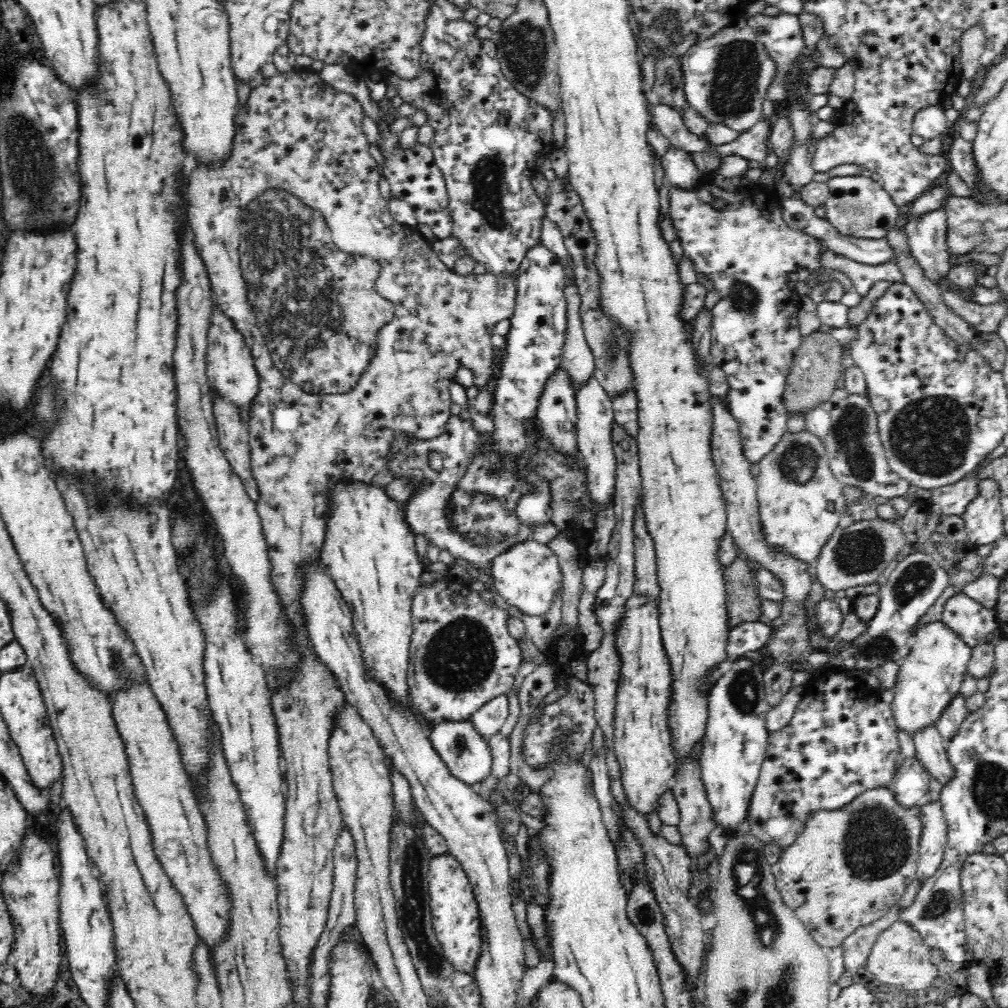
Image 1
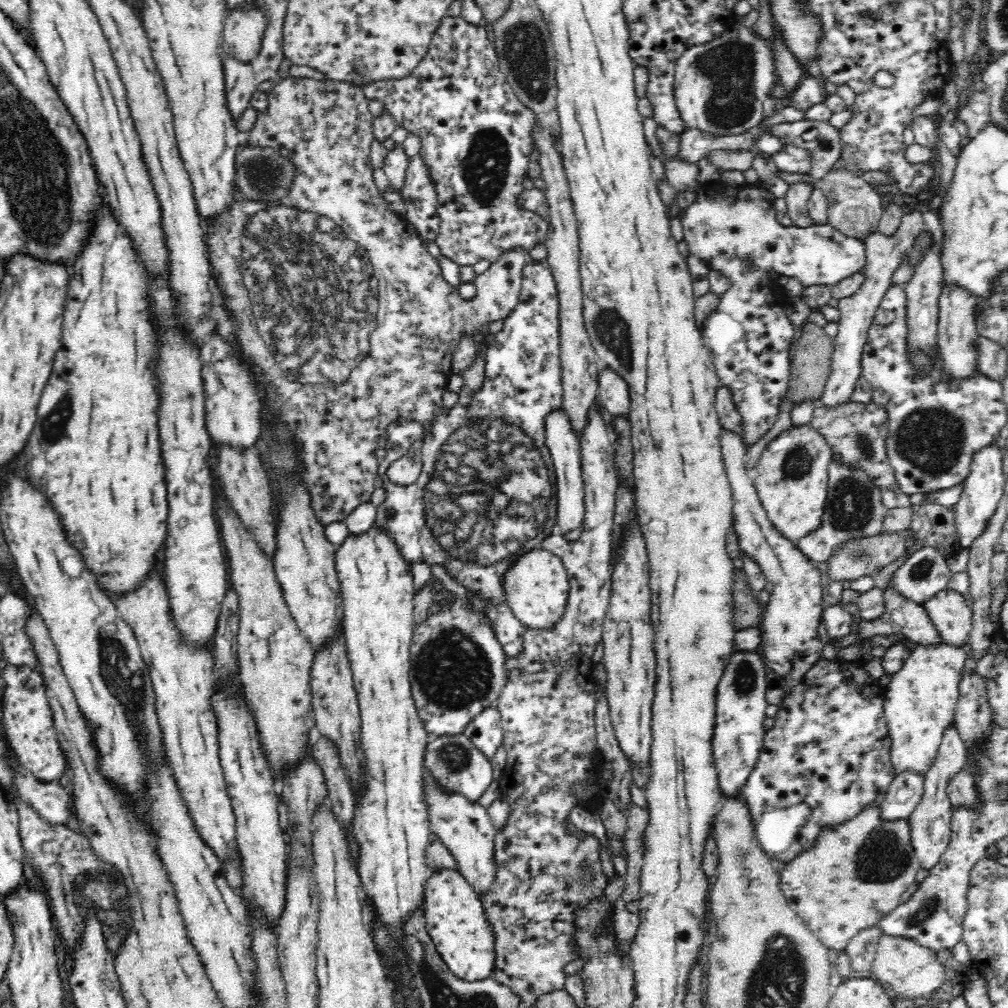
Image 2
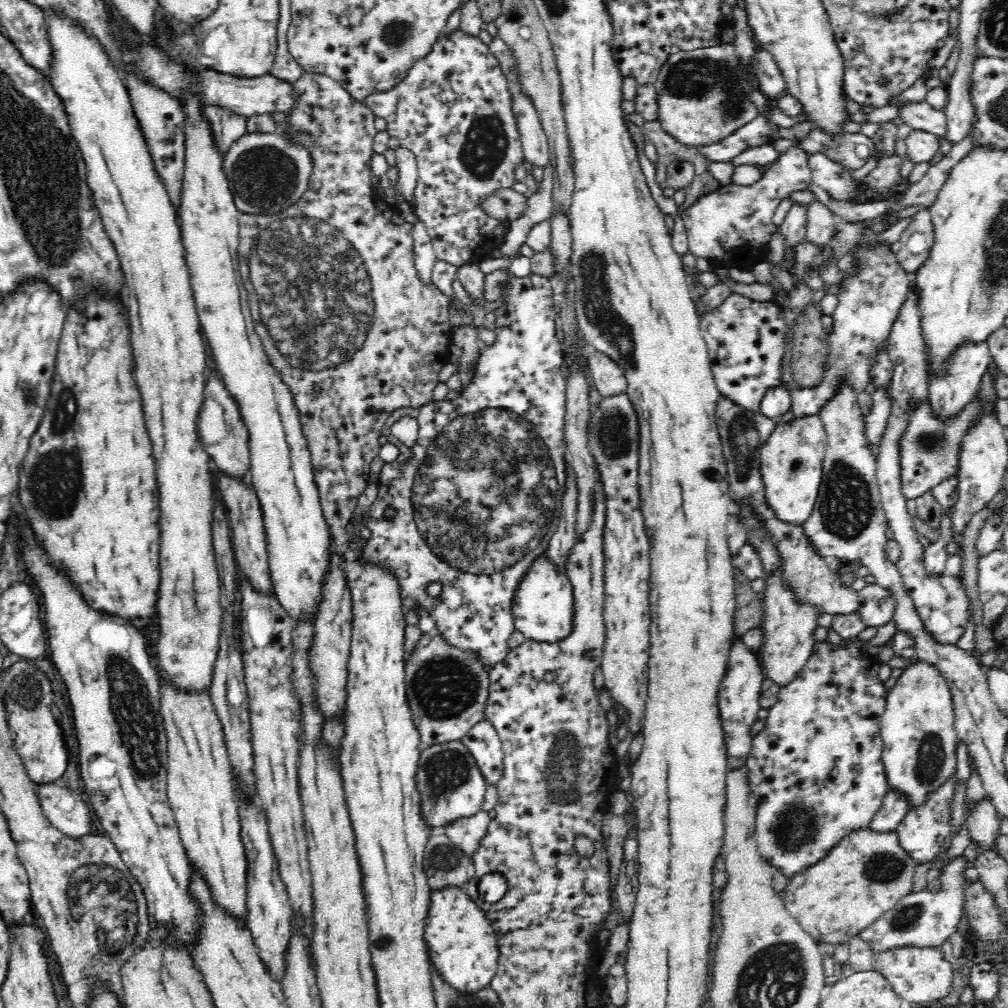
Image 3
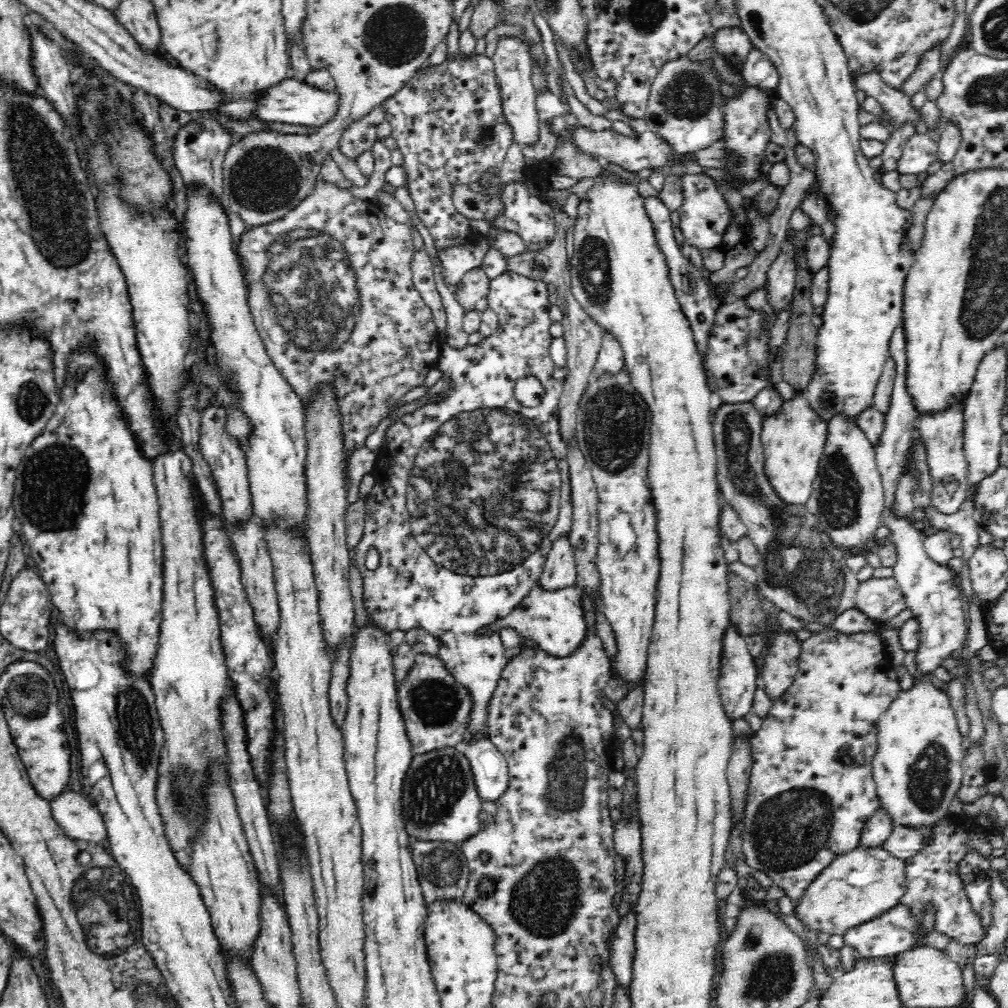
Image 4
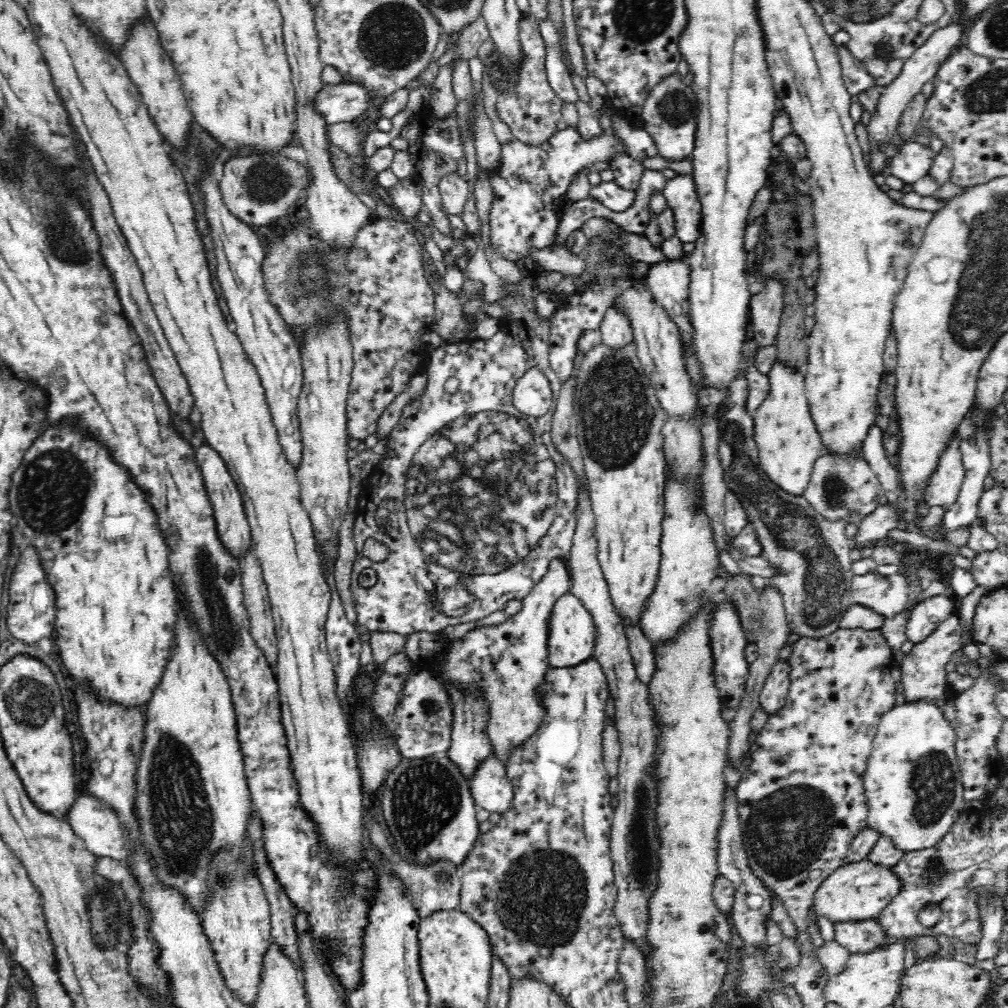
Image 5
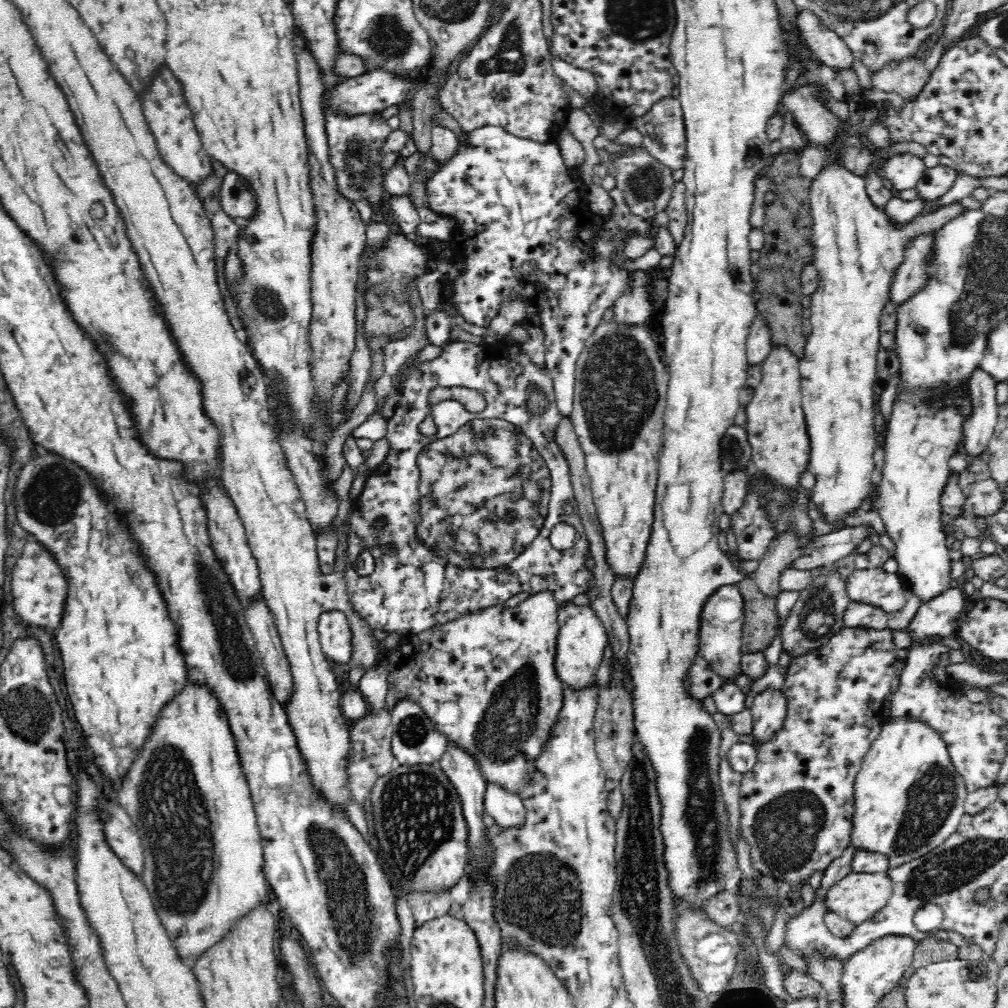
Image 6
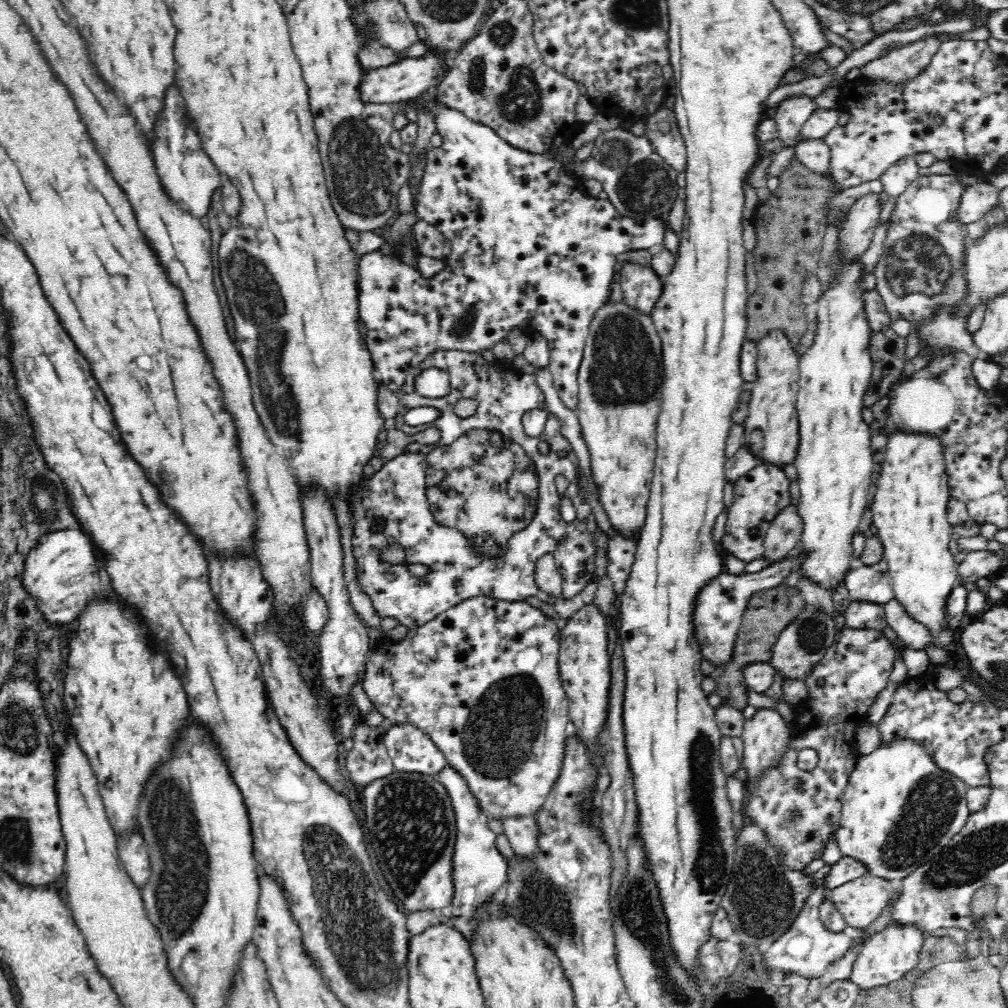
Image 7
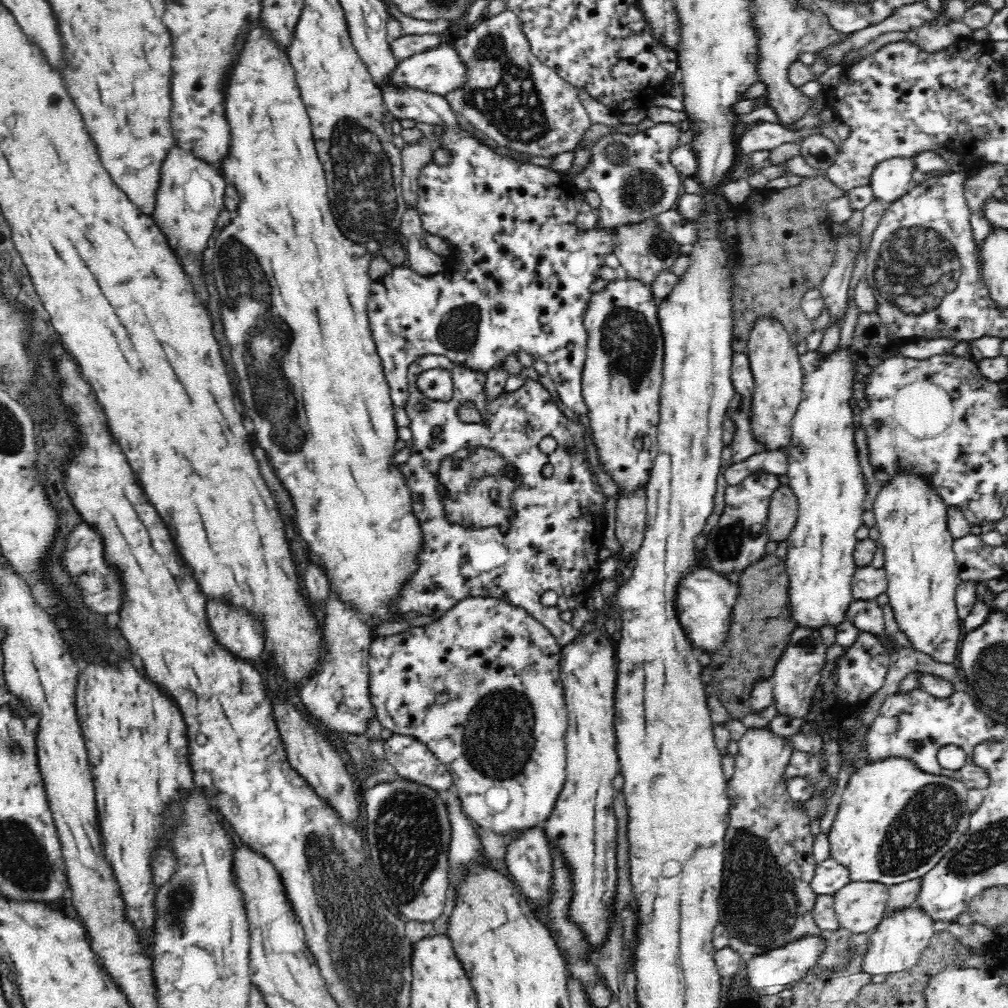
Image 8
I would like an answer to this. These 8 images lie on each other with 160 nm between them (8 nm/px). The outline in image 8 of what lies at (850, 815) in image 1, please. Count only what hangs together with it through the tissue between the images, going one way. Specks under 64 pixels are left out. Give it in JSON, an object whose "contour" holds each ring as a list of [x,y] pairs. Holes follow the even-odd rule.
{"contour":[[[850,881],[833,894],[833,905],[841,929],[851,934],[875,930],[885,913],[891,885]]]}

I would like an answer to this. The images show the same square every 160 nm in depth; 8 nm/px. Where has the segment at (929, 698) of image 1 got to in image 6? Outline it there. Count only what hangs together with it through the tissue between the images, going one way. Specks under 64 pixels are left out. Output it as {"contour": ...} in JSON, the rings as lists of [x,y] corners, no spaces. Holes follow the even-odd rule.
{"contour":[[[913,716],[889,717],[861,765],[854,782],[857,798],[852,828],[852,845],[856,845],[858,850],[886,853],[890,857],[888,868],[892,868],[929,853],[956,832],[961,816],[965,813],[964,804],[969,793],[963,778],[954,768],[946,741],[928,722]]]}

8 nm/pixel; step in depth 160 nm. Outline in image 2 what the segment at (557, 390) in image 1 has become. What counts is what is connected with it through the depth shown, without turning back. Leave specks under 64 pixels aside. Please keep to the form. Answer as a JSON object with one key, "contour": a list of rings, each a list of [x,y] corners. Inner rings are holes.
{"contour":[[[564,407],[552,409],[543,418],[546,447],[551,453],[554,470],[556,470],[557,523],[561,534],[580,528],[585,516],[585,486],[581,473],[581,447],[576,429],[572,426],[570,415]]]}

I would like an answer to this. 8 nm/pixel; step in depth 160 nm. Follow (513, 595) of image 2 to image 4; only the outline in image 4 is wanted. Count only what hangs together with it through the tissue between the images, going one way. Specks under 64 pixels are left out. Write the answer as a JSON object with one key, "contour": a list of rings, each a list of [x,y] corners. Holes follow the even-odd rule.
{"contour":[[[540,581],[535,582],[518,606],[504,620],[496,622],[494,630],[502,628],[512,628],[523,638],[533,642],[539,650],[546,651],[551,656],[570,656],[572,651],[580,646],[585,635],[585,620],[578,586],[574,584],[546,589]]]}

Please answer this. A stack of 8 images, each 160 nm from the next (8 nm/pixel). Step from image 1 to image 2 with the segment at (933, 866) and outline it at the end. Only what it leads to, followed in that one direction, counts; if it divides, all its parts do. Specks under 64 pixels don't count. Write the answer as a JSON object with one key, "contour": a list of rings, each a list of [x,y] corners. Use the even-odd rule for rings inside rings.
{"contour":[[[953,721],[950,726],[946,726],[935,757],[924,774],[925,794],[922,796],[920,804],[916,806],[914,812],[908,818],[910,829],[912,829],[912,845],[914,845],[914,852],[922,870],[932,869],[940,860],[942,854],[946,852],[950,842],[952,804],[948,795],[946,795],[946,781],[950,775],[958,772],[966,764],[967,748],[960,735],[957,724]]]}

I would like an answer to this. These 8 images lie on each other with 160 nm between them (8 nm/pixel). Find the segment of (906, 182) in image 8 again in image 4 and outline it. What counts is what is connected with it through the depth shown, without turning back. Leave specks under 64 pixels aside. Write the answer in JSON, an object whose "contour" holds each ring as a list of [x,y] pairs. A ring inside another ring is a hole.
{"contour":[[[916,132],[906,141],[897,171],[902,175],[925,174],[937,156],[937,141],[928,133]]]}

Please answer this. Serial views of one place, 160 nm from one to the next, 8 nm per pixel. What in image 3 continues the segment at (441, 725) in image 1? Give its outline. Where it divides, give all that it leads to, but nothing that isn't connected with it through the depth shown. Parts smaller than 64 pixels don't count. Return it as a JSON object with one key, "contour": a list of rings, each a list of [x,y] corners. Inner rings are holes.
{"contour":[[[462,740],[424,746],[416,778],[422,797],[422,817],[432,828],[442,827],[462,815],[475,815],[484,802],[484,794],[489,785],[474,755]]]}

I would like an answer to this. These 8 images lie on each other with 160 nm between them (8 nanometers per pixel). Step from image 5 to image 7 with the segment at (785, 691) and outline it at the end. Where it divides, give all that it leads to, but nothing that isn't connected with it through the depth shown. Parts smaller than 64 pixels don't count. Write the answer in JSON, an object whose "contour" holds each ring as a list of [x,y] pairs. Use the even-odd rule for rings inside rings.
{"contour":[[[757,708],[756,714],[746,720],[744,724],[744,733],[742,734],[743,740],[743,760],[741,768],[748,772],[747,779],[745,780],[746,786],[754,784],[753,780],[766,768],[775,765],[786,750],[787,742],[791,729],[788,728],[786,720],[780,716],[780,712],[776,712],[774,708]]]}

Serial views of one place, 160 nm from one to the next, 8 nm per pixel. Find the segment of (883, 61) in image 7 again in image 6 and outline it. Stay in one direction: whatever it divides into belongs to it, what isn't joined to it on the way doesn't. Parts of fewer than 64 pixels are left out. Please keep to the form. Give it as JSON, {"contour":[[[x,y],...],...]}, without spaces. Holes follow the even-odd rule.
{"contour":[[[914,56],[906,62],[890,64],[876,74],[869,72],[871,84],[885,92],[897,92],[907,102],[914,102],[931,76],[925,62],[926,57]]]}

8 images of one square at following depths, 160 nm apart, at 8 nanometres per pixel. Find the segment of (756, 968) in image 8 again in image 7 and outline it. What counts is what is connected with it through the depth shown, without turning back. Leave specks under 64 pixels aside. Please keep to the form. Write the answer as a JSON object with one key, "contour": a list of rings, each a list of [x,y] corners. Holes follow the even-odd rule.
{"contour":[[[824,880],[821,884],[814,884],[810,894],[806,897],[806,902],[791,920],[784,935],[765,947],[764,963],[768,971],[777,971],[783,976],[786,976],[788,971],[798,971],[805,979],[815,979],[821,977],[828,966],[834,964],[836,960],[844,958],[850,950],[854,950],[856,944],[864,944],[868,940],[866,928],[847,926],[843,932],[832,933],[824,926],[820,920],[820,906],[822,901],[829,899],[830,892],[830,887],[824,883]]]}

